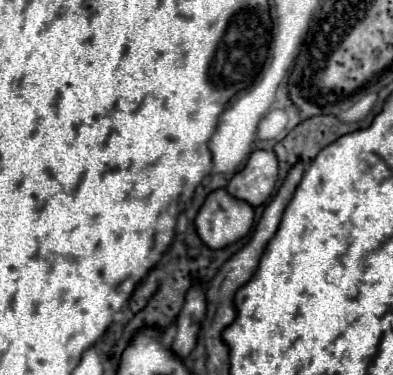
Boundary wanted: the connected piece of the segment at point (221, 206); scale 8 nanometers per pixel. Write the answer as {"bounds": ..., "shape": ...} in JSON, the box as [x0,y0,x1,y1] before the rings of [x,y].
{"bounds":[196,190,252,250],"shape":[[[226,190],[212,192],[196,216],[196,232],[212,250],[220,250],[238,242],[250,232],[252,224],[252,206],[232,200]]]}

